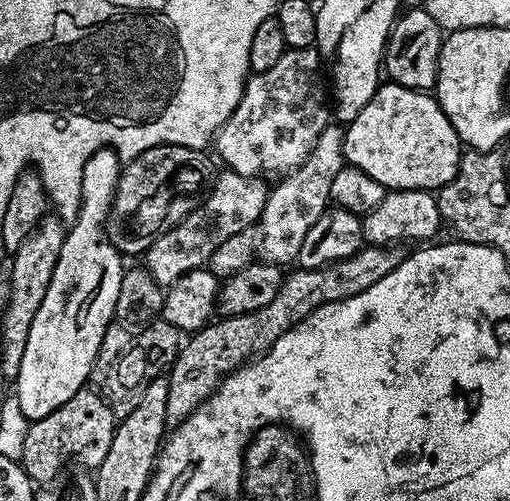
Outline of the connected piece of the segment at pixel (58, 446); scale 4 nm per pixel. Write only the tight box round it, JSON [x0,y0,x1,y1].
[21,389,116,485]

